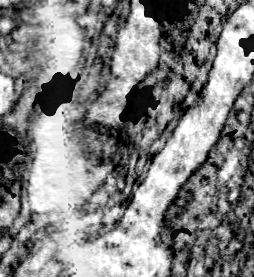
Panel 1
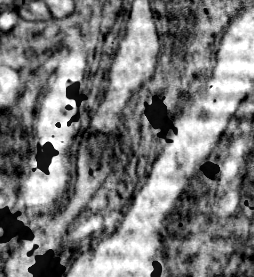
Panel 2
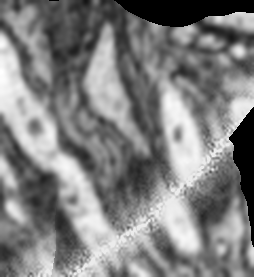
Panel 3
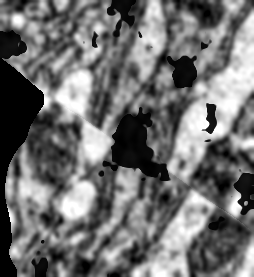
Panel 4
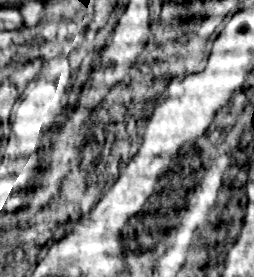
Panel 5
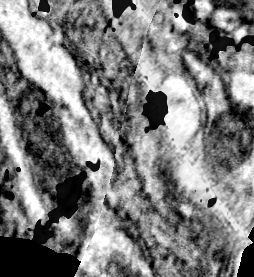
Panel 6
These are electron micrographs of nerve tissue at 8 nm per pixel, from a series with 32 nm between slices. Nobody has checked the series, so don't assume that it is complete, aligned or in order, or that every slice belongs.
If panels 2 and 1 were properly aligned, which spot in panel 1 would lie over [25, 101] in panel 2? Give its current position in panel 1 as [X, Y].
[18, 109]

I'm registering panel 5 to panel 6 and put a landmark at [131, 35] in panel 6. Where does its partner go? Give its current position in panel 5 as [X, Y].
[103, 78]

